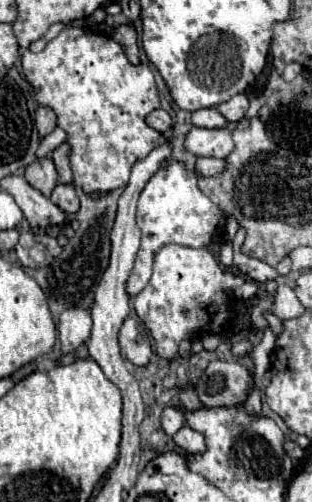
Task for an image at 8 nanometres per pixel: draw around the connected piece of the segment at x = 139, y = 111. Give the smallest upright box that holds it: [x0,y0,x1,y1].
[21,27,167,193]

